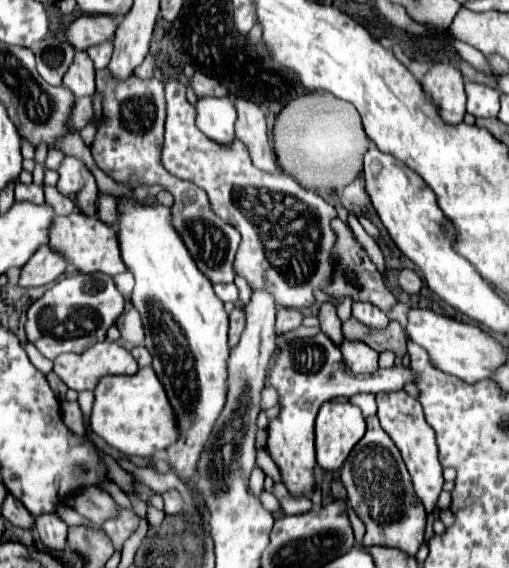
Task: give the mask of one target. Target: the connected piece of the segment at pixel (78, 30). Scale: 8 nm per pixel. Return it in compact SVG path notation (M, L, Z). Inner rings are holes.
M81 16L67 28L67 40L75 50L87 50L115 38L117 20L111 16Z

